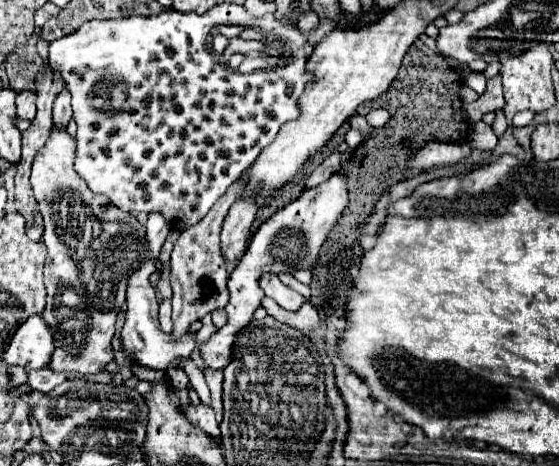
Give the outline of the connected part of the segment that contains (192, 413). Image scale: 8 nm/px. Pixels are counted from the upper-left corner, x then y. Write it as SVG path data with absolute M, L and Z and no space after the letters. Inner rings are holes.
M203 403L191 405L191 407L185 411L185 417L187 417L189 423L193 423L197 429L201 429L203 433L207 433L213 441L221 443L221 433L219 433L219 425L217 425L217 421L215 421L213 409L205 407Z

